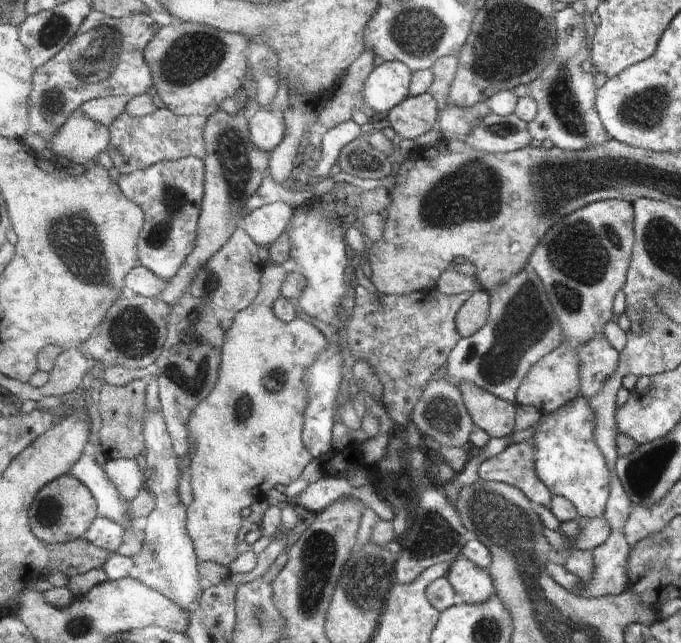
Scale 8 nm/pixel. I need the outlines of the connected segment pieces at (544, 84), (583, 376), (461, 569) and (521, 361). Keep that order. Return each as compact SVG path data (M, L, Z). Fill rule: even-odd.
M569 6L560 10L556 21L554 55L543 69L542 75L528 84L528 94L537 105L537 116L527 124L527 130L533 142L548 141L552 143L552 148L565 152L586 151L612 139L607 136L603 122L600 121L599 114L596 114L597 109L594 108L594 98L598 98L594 74L582 70L582 62L591 54L590 44L586 42L589 38L586 38L582 15Z
M604 334L583 345L579 352L579 376L586 397L603 390L603 384L619 370L619 352L609 344Z
M463 557L450 564L446 578L463 603L468 605L484 603L494 595L494 582L489 570L479 568Z
M525 266L514 278L490 289L487 323L470 337L462 337L448 356L447 380L456 387L466 382L493 396L515 403L520 382L538 360L567 342L538 274Z

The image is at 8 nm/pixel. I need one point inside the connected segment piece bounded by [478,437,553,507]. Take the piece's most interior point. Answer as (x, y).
(515, 466)

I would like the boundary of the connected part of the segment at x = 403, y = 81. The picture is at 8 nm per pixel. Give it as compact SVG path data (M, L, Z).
M385 61L372 69L363 85L363 104L374 113L387 113L410 94L412 72L402 62Z

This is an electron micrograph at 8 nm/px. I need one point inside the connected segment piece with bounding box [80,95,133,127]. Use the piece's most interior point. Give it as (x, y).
(104, 110)

